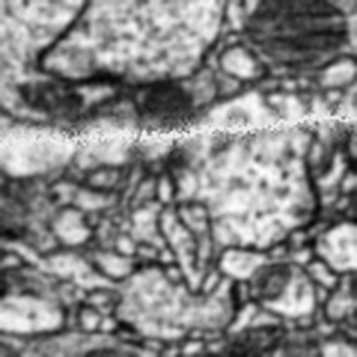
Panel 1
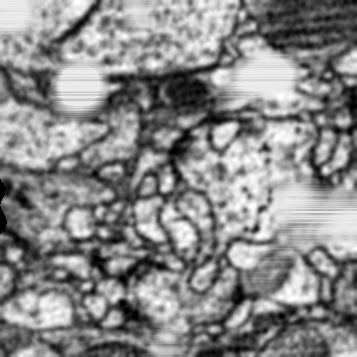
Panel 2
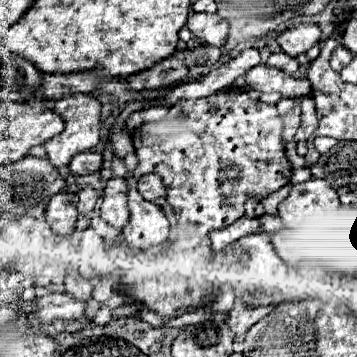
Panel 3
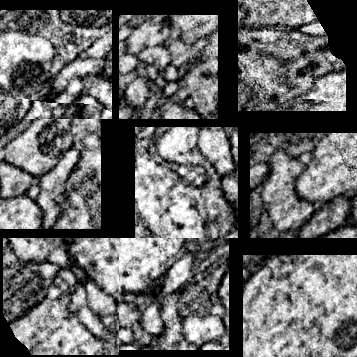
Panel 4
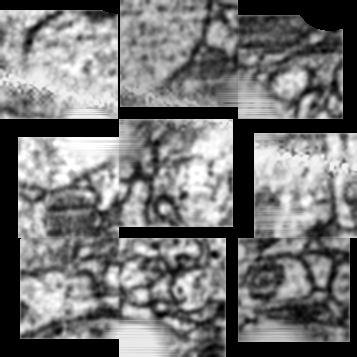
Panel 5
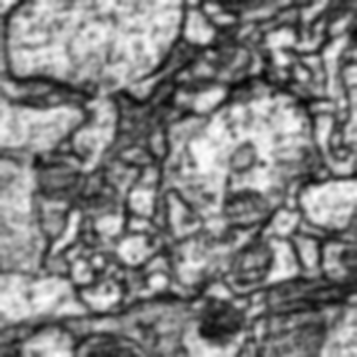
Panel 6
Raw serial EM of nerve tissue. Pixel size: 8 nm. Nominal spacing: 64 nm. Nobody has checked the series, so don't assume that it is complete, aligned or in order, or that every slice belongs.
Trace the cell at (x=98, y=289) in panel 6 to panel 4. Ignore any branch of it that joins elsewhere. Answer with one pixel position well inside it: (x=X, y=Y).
(x=148, y=33)

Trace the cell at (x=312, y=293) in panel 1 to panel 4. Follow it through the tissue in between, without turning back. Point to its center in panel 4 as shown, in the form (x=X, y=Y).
(x=36, y=149)

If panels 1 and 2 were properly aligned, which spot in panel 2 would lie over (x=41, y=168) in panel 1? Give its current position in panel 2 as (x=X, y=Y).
(x=42, y=164)

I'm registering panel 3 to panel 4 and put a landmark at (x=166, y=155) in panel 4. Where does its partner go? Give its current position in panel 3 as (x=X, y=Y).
(x=164, y=222)

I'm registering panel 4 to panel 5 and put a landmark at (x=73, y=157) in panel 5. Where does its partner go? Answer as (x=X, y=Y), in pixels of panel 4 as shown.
(x=327, y=175)

